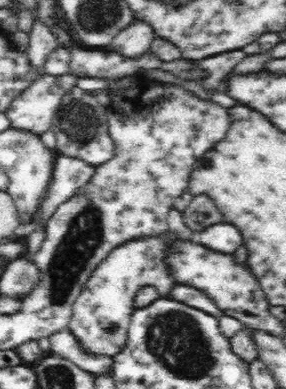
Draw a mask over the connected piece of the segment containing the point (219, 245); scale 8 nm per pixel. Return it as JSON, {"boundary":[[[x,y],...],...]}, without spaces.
{"boundary":[[[225,220],[196,232],[195,241],[215,251],[233,252],[243,243],[241,230]]]}

